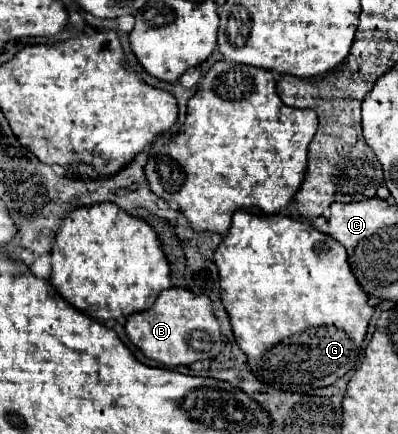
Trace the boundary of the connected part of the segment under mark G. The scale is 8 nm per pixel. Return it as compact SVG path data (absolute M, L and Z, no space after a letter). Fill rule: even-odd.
M244 208L238 210L232 218L232 226L228 230L228 234L224 236L222 244L218 246L216 254L214 254L214 262L218 266L220 272L220 290L222 290L222 300L224 306L230 314L230 322L232 322L232 330L234 330L234 338L240 346L240 350L248 356L248 364L252 368L252 372L256 374L258 380L272 384L278 390L286 390L286 392L302 392L302 394L310 394L314 388L322 388L322 386L330 386L334 384L338 378L342 378L348 370L352 370L358 360L360 360L360 350L362 350L362 342L366 336L366 328L368 322L374 314L374 306L368 304L368 294L364 292L364 288L360 286L360 282L356 280L350 264L348 264L348 254L346 248L334 240L332 236L318 232L314 226L294 220L290 216L282 216L282 214L262 214L258 208Z

